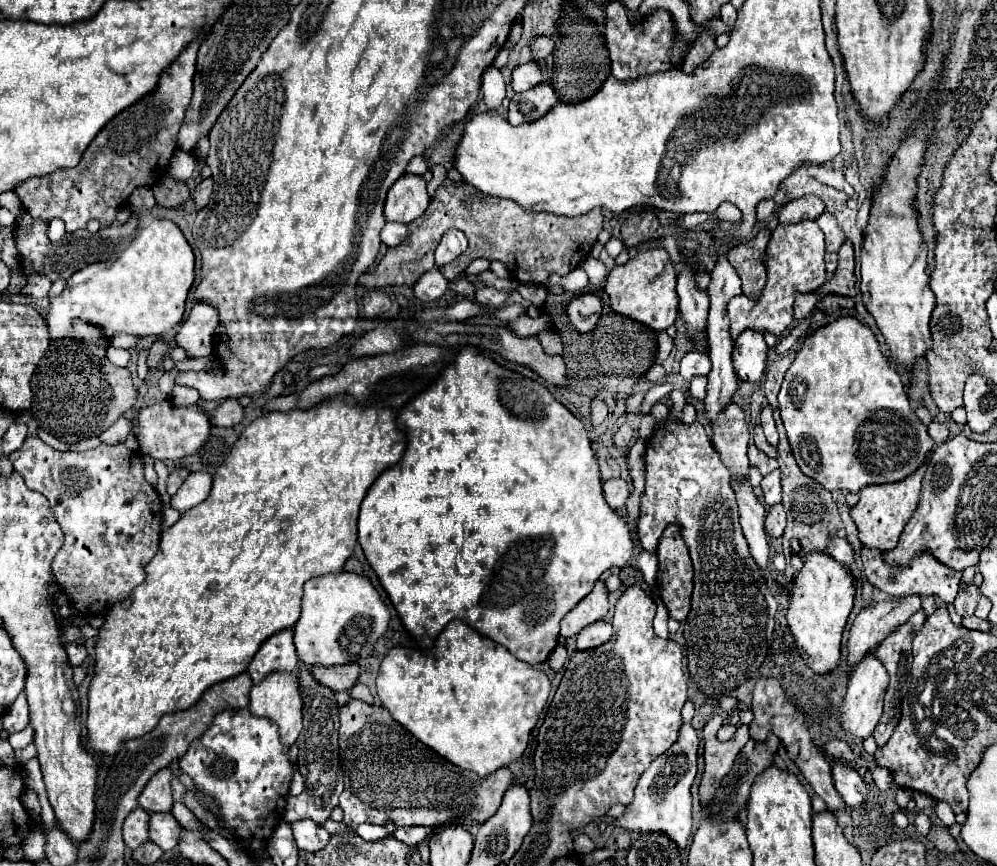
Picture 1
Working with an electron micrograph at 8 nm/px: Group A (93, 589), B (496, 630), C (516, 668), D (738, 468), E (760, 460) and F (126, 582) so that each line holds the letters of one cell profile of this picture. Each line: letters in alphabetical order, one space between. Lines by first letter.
A F
B
C
D
E

